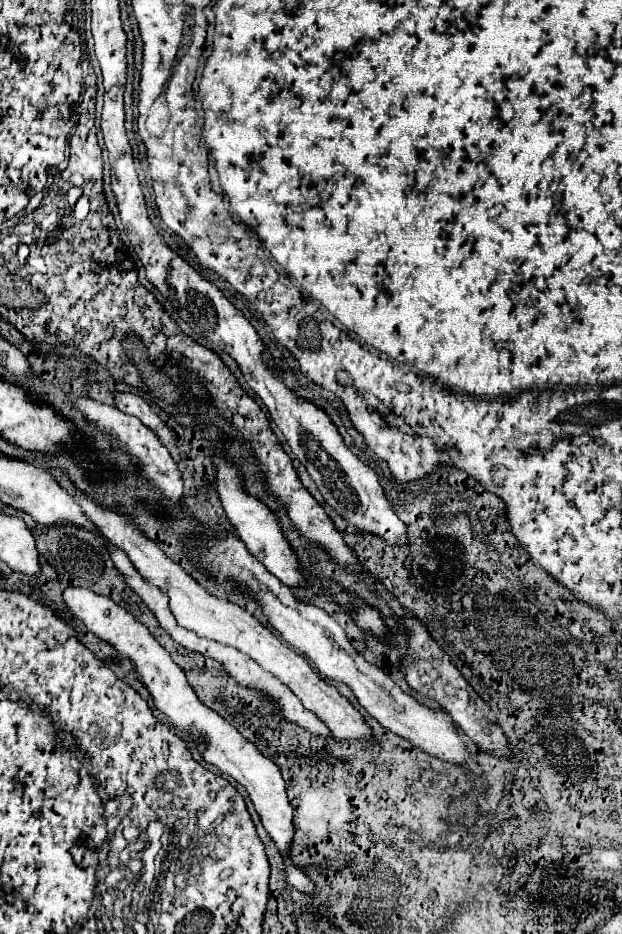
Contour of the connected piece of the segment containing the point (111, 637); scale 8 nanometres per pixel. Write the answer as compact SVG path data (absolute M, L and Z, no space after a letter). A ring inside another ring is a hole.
M81 587L65 589L63 599L65 599L67 607L73 611L73 615L77 619L81 619L83 625L91 633L95 633L103 641L111 643L121 655L129 657L135 663L137 675L141 677L141 681L145 683L145 687L153 695L157 709L169 719L169 723L173 727L177 727L179 731L193 733L193 735L199 737L199 753L203 755L203 759L209 765L217 767L219 771L229 773L237 783L241 783L245 787L255 811L261 817L261 823L263 823L265 831L275 841L275 845L277 845L277 849L279 849L279 853L283 857L287 883L293 889L297 889L297 891L301 891L301 893L305 893L309 897L315 897L317 895L315 883L305 875L305 871L301 867L291 863L289 845L293 845L293 835L295 835L293 807L291 807L291 803L287 799L285 781L281 777L279 767L271 759L267 759L253 743L249 743L233 725L229 725L223 717L219 717L215 711L211 711L209 707L205 707L197 699L195 691L187 683L187 677L185 677L183 669L177 663L173 663L173 659L165 651L165 647L161 647L155 641L155 637L149 633L149 629L141 621L137 621L129 611L125 611L123 607L113 603L109 597L97 595L95 591L81 589Z

